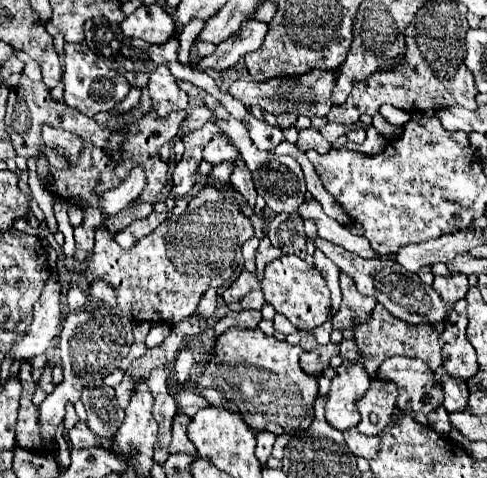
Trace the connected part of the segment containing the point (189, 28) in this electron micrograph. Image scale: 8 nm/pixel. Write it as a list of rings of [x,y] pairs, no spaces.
[[[191,20],[179,34],[179,58],[183,60],[183,64],[187,66],[189,64],[189,52],[191,52],[191,46],[197,38],[197,34],[203,30],[205,26],[205,20]]]

